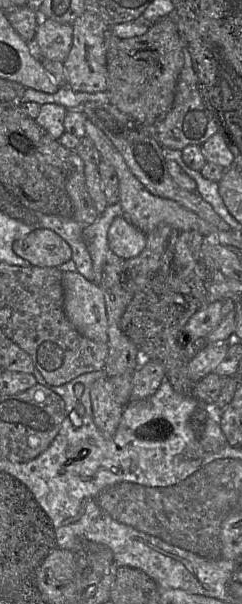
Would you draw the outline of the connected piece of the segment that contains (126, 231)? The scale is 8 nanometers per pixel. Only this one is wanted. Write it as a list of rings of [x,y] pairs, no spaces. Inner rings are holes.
[[[120,216],[114,219],[109,228],[108,242],[114,254],[123,259],[130,259],[144,250],[146,234]]]

